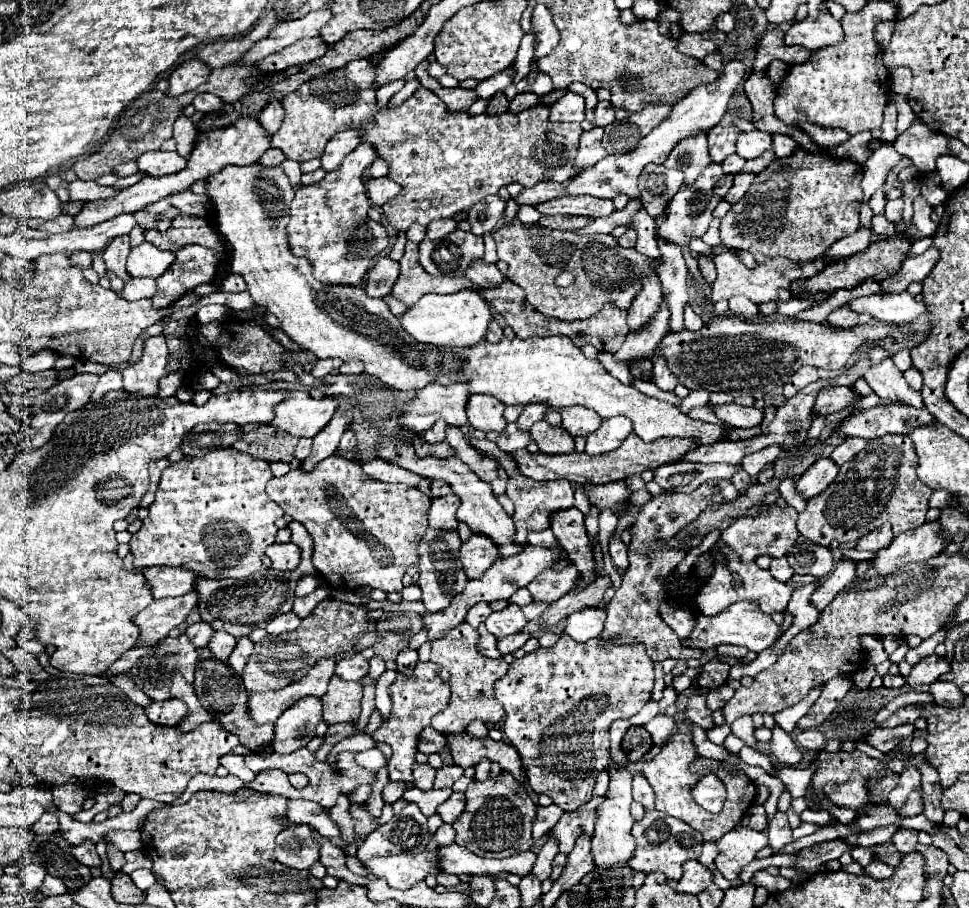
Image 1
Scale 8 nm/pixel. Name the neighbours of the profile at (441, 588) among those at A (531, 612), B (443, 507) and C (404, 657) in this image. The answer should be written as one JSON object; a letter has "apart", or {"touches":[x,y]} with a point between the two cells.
{"A":"apart","B":{"touches":[442,529]},"C":"apart"}

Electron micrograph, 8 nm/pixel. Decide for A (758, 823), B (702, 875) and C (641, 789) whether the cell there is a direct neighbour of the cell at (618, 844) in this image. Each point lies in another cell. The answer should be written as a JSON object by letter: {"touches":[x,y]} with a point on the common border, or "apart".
{"A":"apart","B":"apart","C":{"touches":[631,789]}}

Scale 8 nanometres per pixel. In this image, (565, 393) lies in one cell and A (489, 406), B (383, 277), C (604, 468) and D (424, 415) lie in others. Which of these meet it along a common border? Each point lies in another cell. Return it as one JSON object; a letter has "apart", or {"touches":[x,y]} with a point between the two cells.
{"A":{"touches":[491,395]},"B":{"touches":[369,295]},"C":{"touches":[665,436]},"D":{"touches":[447,386]}}

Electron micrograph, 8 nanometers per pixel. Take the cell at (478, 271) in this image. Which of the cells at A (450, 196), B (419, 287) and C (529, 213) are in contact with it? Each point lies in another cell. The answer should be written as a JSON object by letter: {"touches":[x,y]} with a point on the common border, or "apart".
{"A":"apart","B":{"touches":[471,281]},"C":"apart"}

